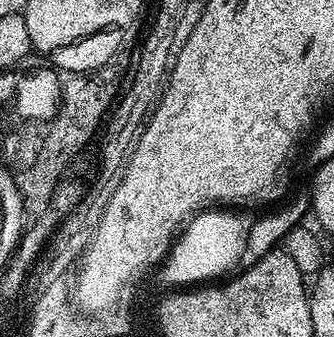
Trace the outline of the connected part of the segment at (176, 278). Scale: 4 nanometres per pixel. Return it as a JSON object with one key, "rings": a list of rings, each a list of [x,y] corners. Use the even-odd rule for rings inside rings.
{"rings":[[[215,209],[202,212],[183,228],[169,254],[157,268],[156,274],[160,284],[170,287],[166,289],[190,287],[215,280],[212,278],[222,274],[225,276],[230,273],[230,269],[235,270],[239,266],[253,218],[228,211],[231,210]]]}

